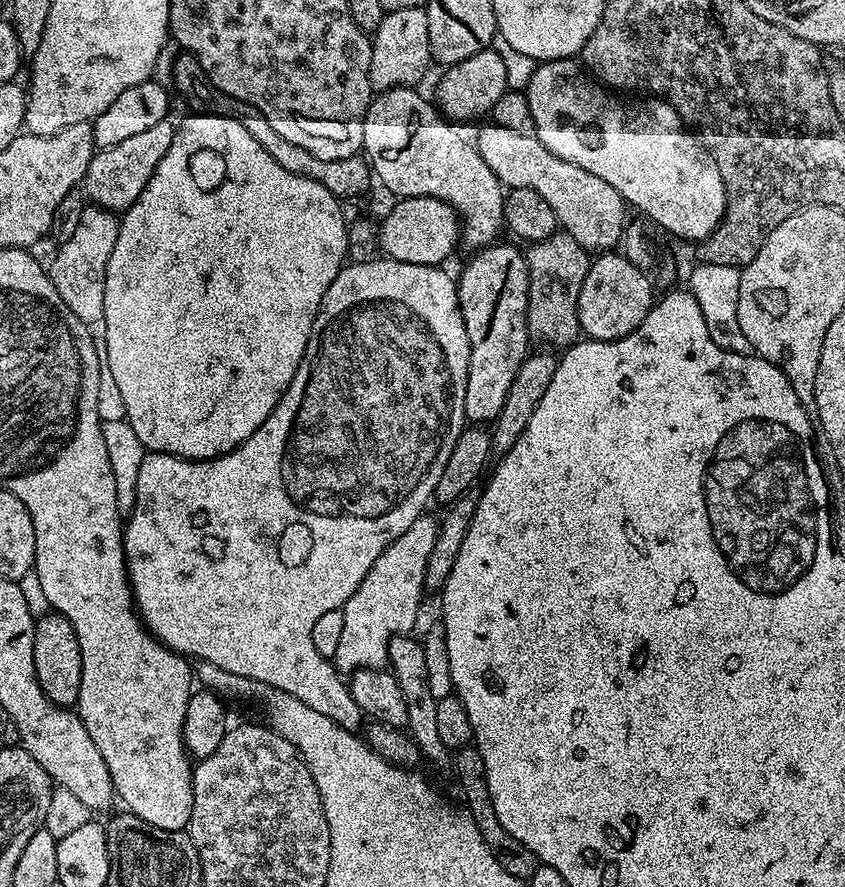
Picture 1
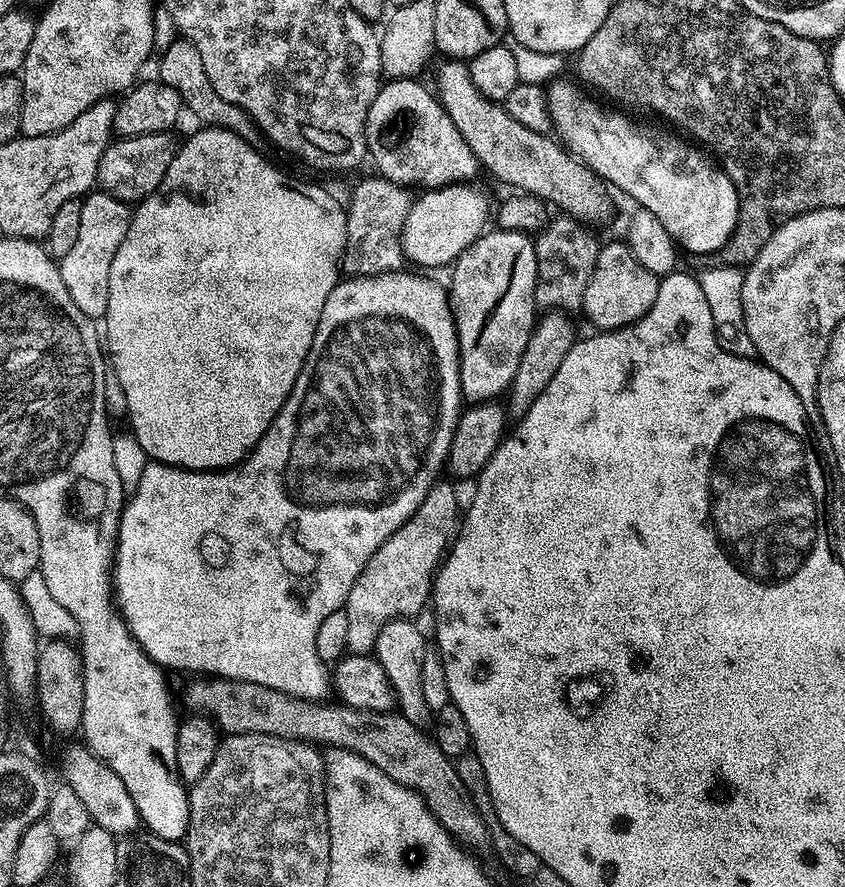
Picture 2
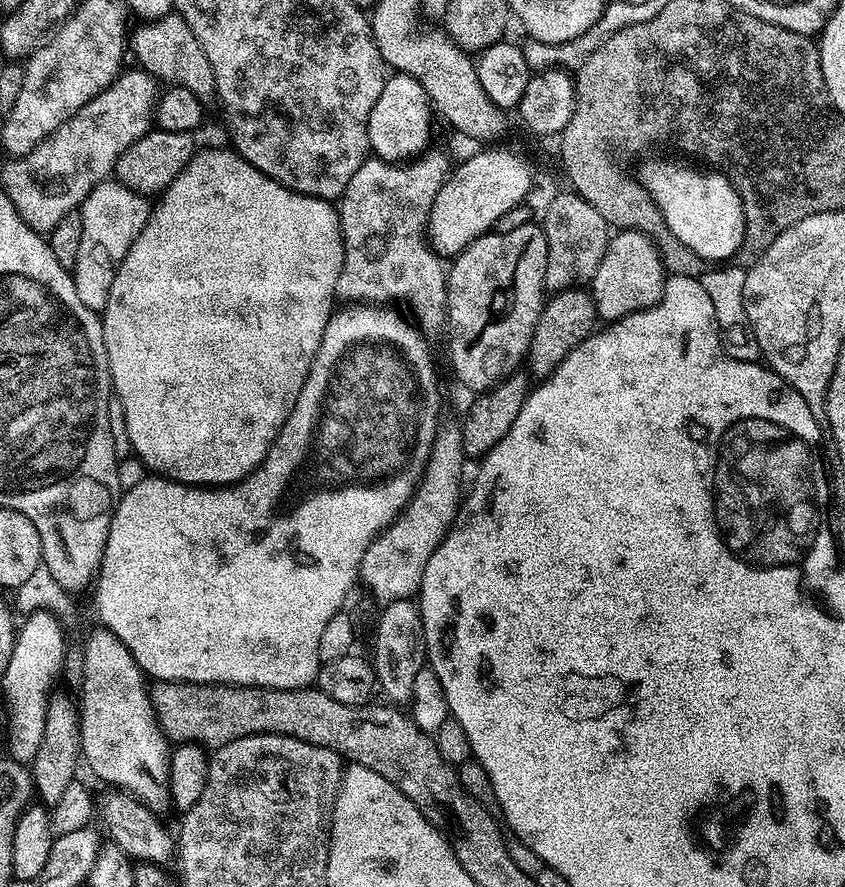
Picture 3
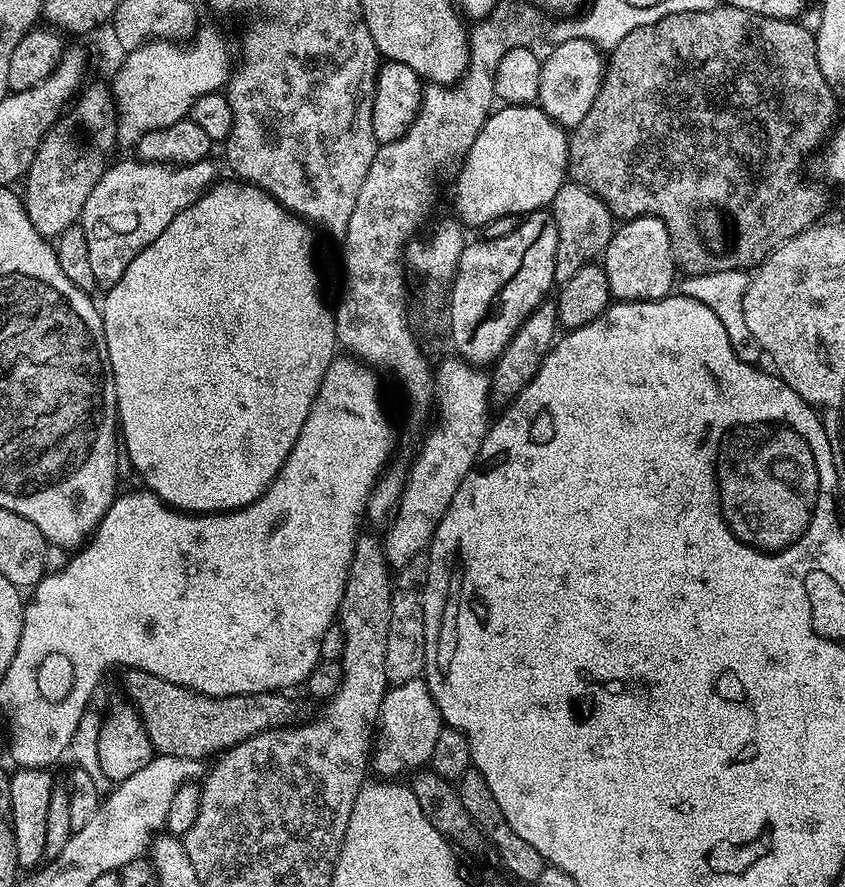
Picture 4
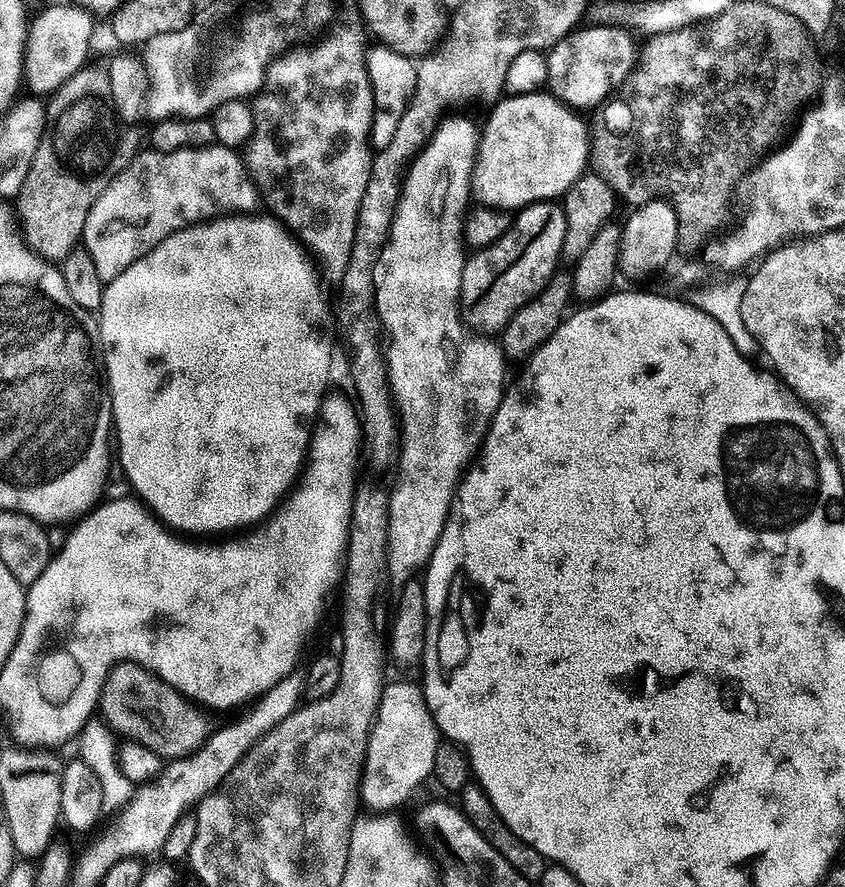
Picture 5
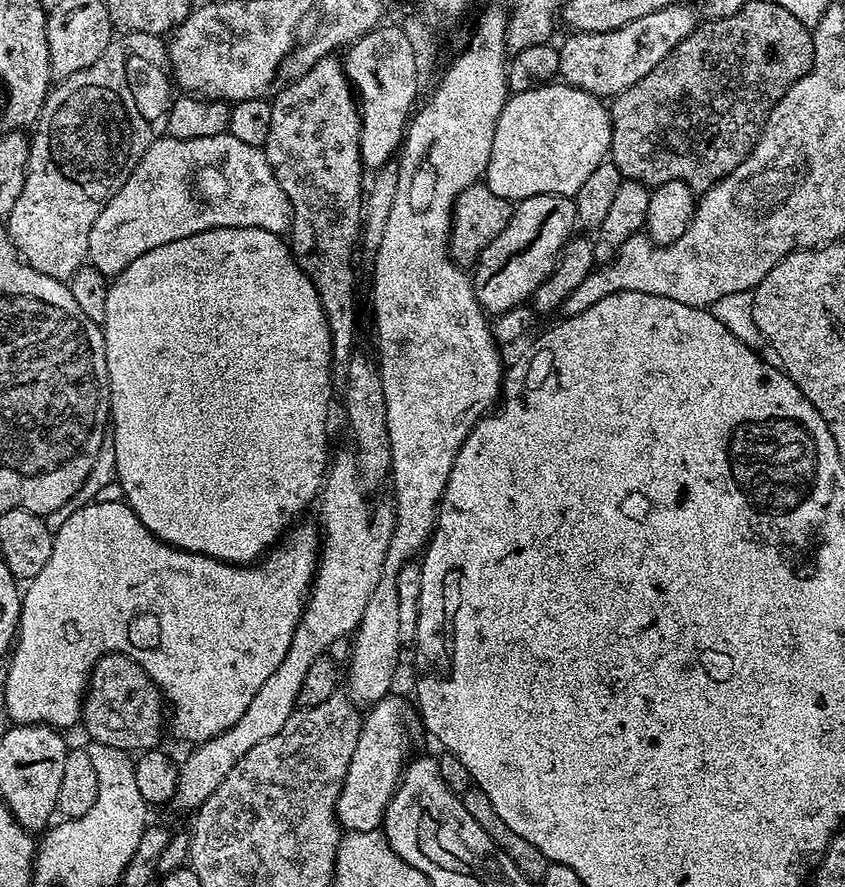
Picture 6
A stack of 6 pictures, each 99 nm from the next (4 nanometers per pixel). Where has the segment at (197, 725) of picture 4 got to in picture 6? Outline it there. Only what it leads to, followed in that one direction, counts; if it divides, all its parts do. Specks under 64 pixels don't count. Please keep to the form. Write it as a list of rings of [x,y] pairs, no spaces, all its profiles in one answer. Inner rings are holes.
[[[111,652],[92,667],[88,690],[84,693],[83,724],[95,743],[121,748],[129,754],[155,749],[164,728],[166,732],[164,693],[139,662],[120,652]]]

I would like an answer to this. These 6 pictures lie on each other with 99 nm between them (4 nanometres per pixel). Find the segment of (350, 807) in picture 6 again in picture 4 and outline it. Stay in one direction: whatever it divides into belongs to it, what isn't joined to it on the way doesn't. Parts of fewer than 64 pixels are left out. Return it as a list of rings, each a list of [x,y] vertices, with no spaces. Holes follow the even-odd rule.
[[[423,678],[389,687],[380,707],[379,724],[384,731],[384,748],[378,749],[376,756],[374,752],[374,768],[377,768],[384,778],[396,778],[399,777],[396,776],[399,772],[404,772],[407,768],[414,770],[427,765],[434,754],[434,741],[446,726],[430,694],[428,681]]]

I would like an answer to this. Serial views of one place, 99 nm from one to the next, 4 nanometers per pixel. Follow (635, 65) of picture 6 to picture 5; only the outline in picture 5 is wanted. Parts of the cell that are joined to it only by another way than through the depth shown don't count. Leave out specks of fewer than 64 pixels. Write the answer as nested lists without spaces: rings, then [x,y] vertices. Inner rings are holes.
[[[577,27],[569,36],[559,40],[554,47],[547,49],[546,88],[557,100],[573,110],[581,110],[580,108],[596,110],[615,93],[632,71],[638,48],[637,45],[632,45],[632,40],[628,37],[631,35],[623,27],[584,27]]]

